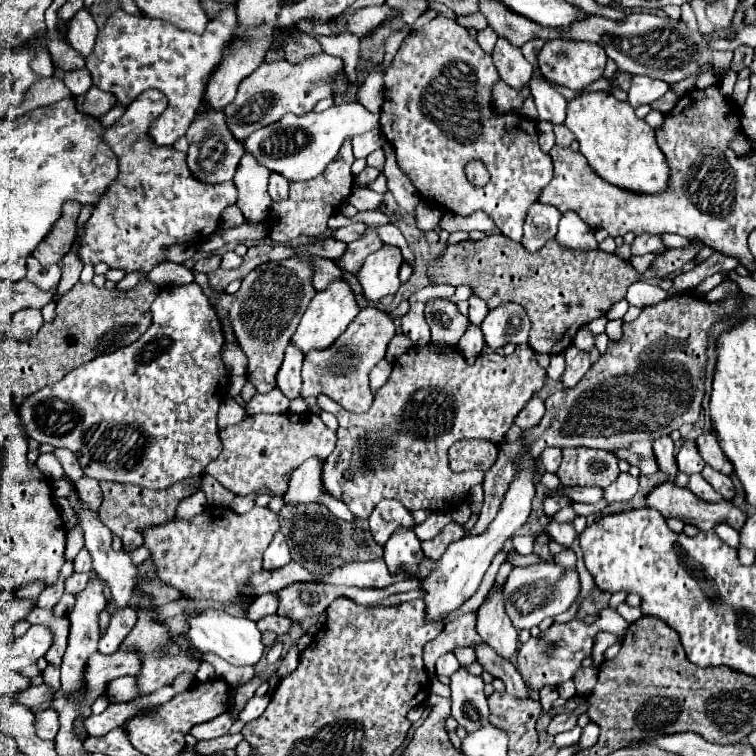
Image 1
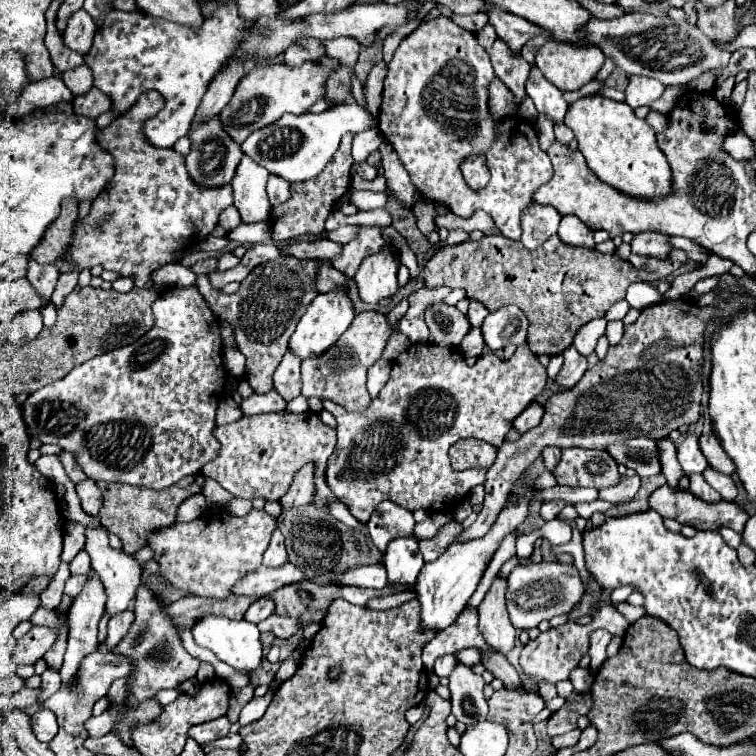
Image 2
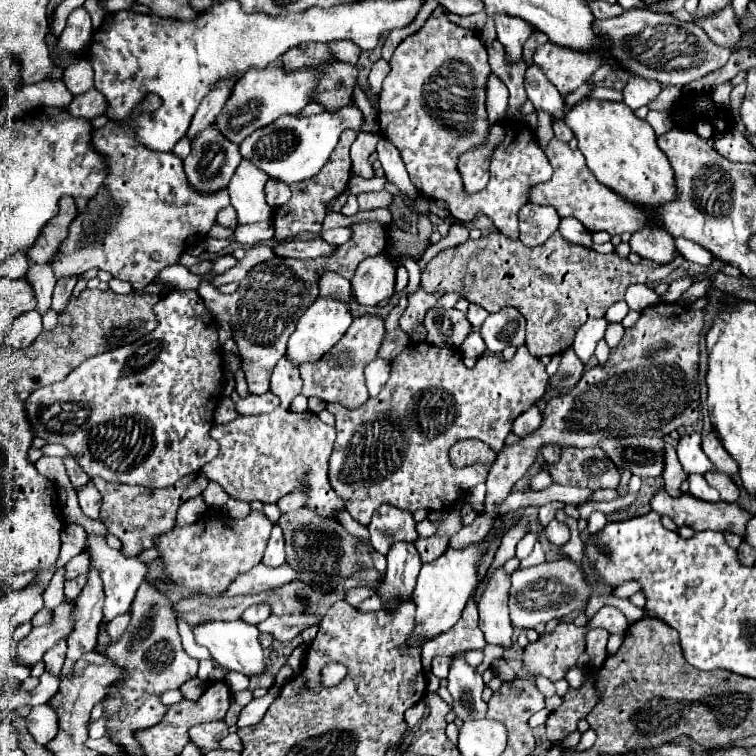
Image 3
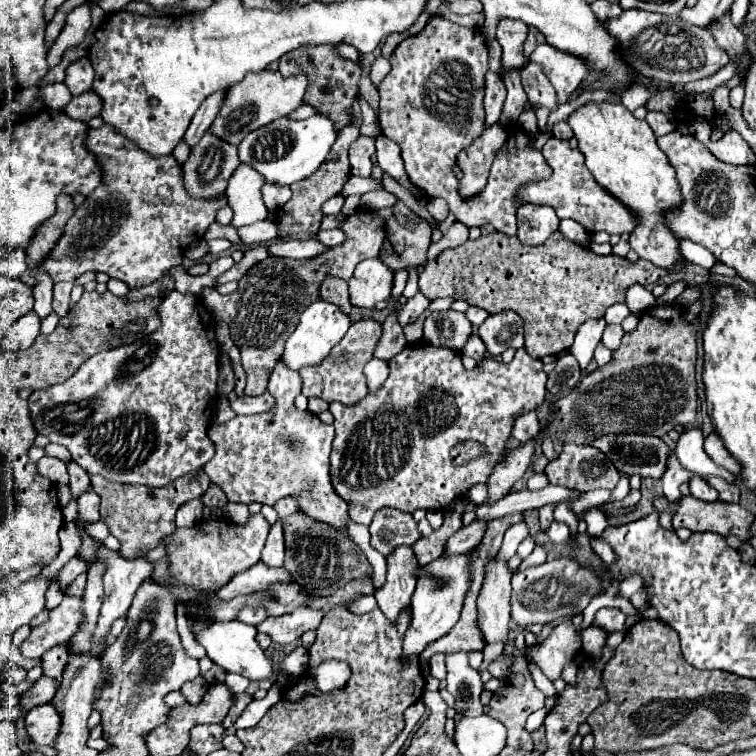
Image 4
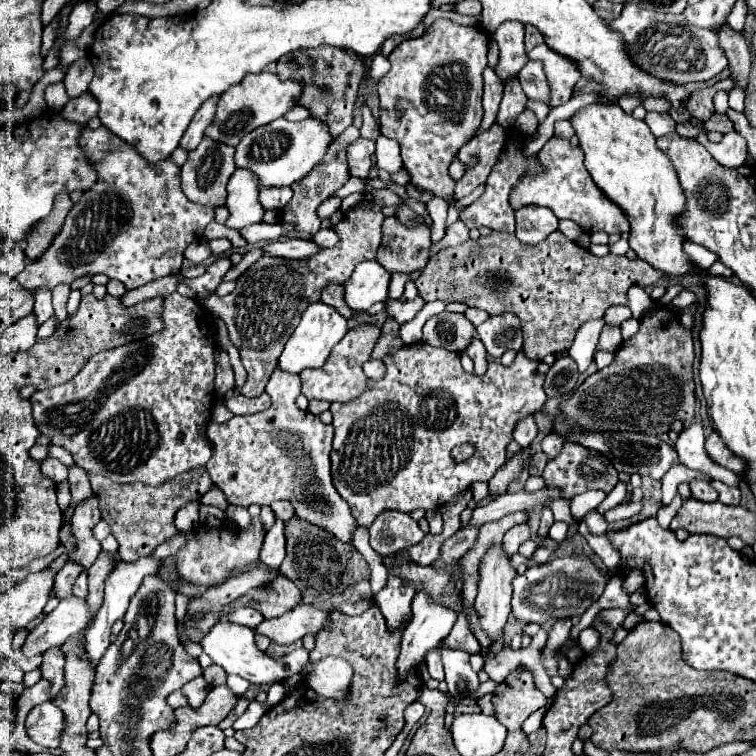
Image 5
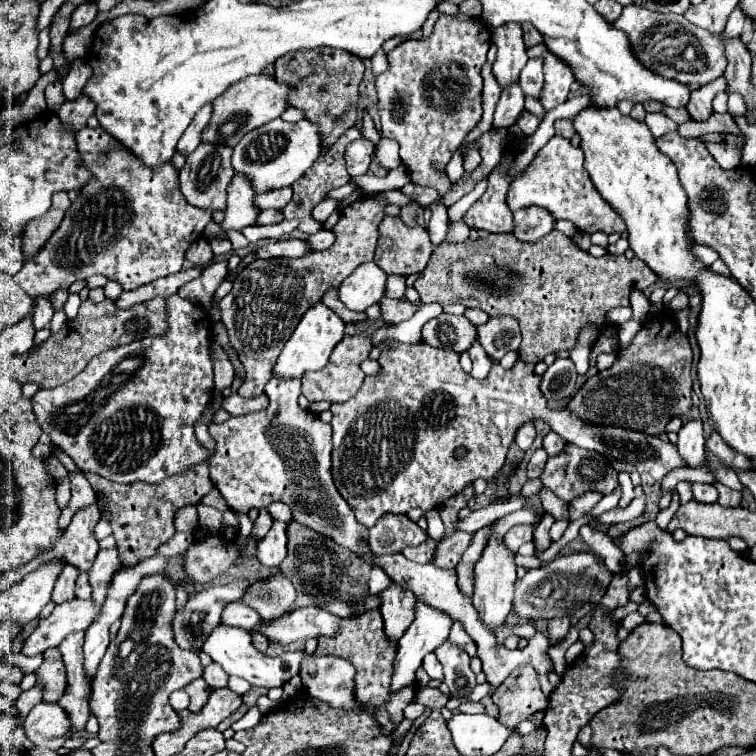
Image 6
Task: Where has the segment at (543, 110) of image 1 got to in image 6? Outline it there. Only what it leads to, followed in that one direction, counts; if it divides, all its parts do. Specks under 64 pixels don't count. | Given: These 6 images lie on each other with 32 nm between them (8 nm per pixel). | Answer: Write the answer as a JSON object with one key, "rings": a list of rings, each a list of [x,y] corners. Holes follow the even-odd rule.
{"rings":[[[528,60],[528,64],[520,72],[520,80],[518,82],[520,82],[524,94],[528,94],[532,98],[540,98],[542,96],[542,88],[544,88],[542,60]]]}

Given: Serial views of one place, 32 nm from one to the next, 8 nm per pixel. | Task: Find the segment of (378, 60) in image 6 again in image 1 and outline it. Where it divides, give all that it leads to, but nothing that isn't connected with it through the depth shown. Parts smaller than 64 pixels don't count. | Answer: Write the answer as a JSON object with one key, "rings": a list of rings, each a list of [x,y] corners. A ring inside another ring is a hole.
{"rings":[[[374,68],[366,80],[358,86],[356,100],[366,106],[370,112],[380,112],[382,102],[384,102],[384,74],[380,68]]]}

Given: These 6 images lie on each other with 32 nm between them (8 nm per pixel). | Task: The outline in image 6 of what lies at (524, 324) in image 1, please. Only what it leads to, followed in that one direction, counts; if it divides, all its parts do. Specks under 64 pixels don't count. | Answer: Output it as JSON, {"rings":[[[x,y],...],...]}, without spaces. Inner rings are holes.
{"rings":[[[512,316],[490,318],[486,324],[478,326],[478,342],[492,360],[500,360],[508,350],[518,350],[520,340],[518,320]]]}

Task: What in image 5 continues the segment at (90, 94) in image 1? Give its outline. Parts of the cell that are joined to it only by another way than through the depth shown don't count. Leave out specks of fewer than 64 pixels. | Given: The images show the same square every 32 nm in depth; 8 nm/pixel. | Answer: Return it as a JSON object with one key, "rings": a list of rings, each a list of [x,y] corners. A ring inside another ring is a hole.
{"rings":[[[84,92],[82,96],[78,98],[72,98],[64,110],[62,110],[62,116],[66,120],[72,120],[72,122],[80,122],[80,124],[86,124],[92,116],[96,116],[100,110],[100,104],[96,102],[94,96],[90,96],[88,92]]]}

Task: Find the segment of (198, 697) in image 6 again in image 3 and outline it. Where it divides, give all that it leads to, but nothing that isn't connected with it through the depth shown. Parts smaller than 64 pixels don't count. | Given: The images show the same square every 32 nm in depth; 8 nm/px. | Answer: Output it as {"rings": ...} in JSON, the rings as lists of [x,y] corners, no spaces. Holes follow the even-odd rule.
{"rings":[[[192,678],[190,682],[184,682],[184,684],[180,686],[182,696],[188,698],[188,700],[198,700],[198,696],[202,694],[202,690],[204,690],[204,684],[202,684],[198,678]]]}

